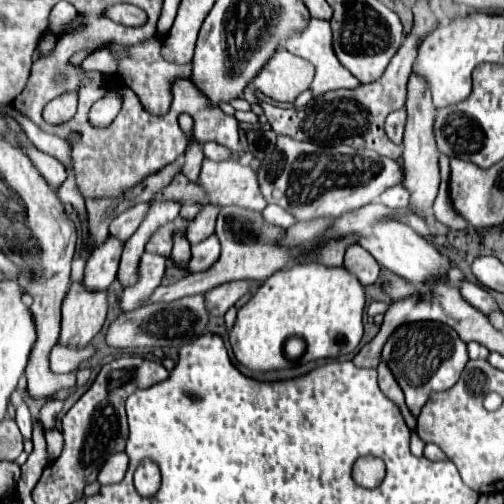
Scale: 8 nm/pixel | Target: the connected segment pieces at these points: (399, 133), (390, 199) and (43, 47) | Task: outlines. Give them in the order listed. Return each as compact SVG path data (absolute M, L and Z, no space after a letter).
M397 109L393 113L389 113L387 121L385 121L385 131L389 135L389 139L397 145L403 143L403 131L405 131L405 123L407 123L407 111L405 109Z
M395 185L395 187L389 187L379 197L379 201L389 209L405 209L409 205L409 195L405 195L405 189L401 185Z
M46 33L38 43L37 52L39 54L47 55L54 50L57 43L57 37L52 33Z

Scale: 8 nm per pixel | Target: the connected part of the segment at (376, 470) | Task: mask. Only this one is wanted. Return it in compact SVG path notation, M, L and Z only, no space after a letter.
M361 457L353 465L353 479L361 487L377 487L385 477L385 465L377 457Z

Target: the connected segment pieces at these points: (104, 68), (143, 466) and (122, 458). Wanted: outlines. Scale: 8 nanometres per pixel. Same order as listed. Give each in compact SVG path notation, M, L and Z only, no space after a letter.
M107 48L94 51L80 64L86 71L101 71L101 73L116 74L117 57Z
M143 459L135 471L135 487L139 495L151 497L157 493L159 485L161 485L161 473L157 463L151 459Z
M115 453L107 459L107 463L103 465L103 469L99 471L99 477L97 481L101 485L113 485L113 483L119 483L123 479L127 471L127 455L125 453Z

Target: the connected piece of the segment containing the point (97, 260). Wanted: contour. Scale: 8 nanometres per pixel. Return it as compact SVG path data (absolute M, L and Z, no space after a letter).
M109 237L91 253L83 277L87 289L107 289L115 281L123 247L125 243L121 243L117 237Z

